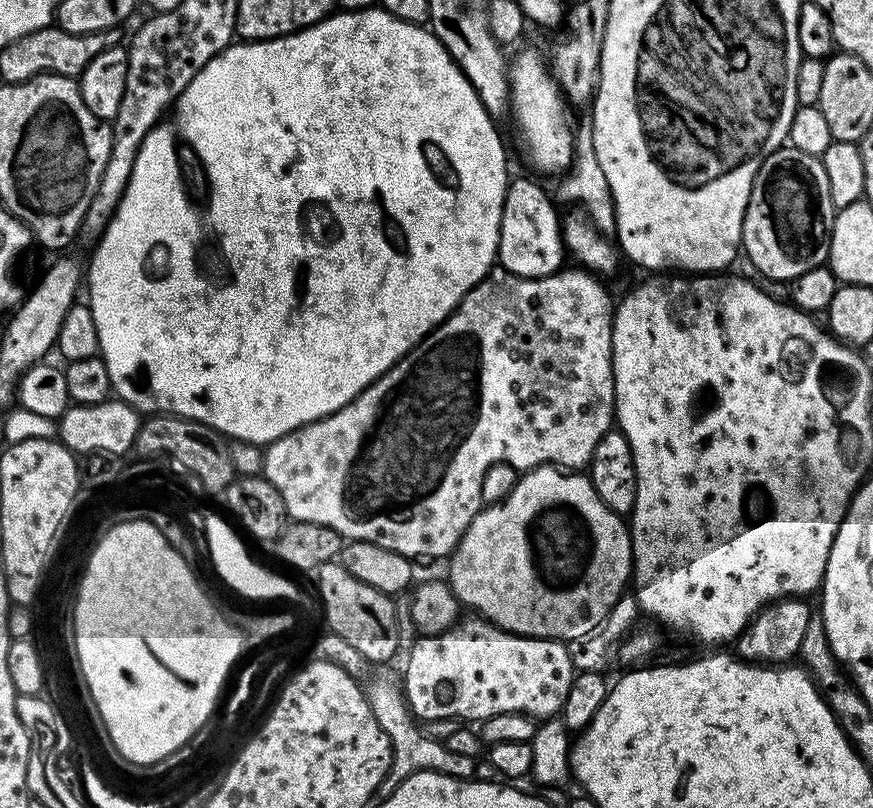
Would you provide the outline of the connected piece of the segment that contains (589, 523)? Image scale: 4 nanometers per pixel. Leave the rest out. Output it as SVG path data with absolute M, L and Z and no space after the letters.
M555 466L533 468L525 471L517 479L514 490L510 490L505 500L481 507L480 513L472 519L460 543L457 544L455 552L451 553L452 565L448 568L448 576L446 575L447 583L452 585L452 592L461 605L468 607L469 604L472 610L479 613L483 619L492 621L493 624L497 624L499 628L504 628L507 632L518 632L521 636L543 636L565 642L587 638L604 623L608 612L615 606L621 593L625 591L624 583L627 580L629 583L632 576L632 537L629 525L625 521L623 524L620 520L623 519L617 513L612 512L602 502L602 498L598 498L592 481L587 475L577 474L572 470L561 470Z

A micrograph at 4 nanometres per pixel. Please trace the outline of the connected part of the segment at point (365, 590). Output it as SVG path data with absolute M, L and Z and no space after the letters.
M333 562L324 564L318 570L320 576L319 603L322 605L322 616L328 624L357 652L368 660L380 664L396 652L400 644L400 628L396 625L396 608L392 605L393 597L387 592L374 590L366 582L358 582L354 574L344 569L343 564Z

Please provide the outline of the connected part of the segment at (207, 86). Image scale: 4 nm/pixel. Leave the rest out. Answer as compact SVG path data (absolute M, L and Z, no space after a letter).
M377 6L368 8L365 12L340 10L327 18L321 18L317 24L312 24L309 28L303 28L300 32L291 32L288 36L279 36L273 40L233 43L217 54L213 60L206 62L203 70L193 78L190 86L176 101L175 112L176 132L168 125L168 122L161 122L150 130L150 134L146 134L136 155L136 161L120 204L112 213L112 221L105 228L104 235L95 245L96 253L92 256L92 265L89 268L87 265L86 268L87 283L88 280L92 283L90 307L94 325L97 326L99 355L103 356L106 362L106 370L110 370L113 393L119 399L127 404L135 405L137 409L145 413L185 416L187 420L196 420L199 424L212 428L221 437L230 436L229 438L233 441L267 446L273 440L290 434L296 428L321 420L324 416L334 414L342 406L349 404L356 395L370 387L383 372L389 372L433 328L447 320L456 311L466 293L478 281L483 280L497 263L496 247L500 241L502 206L510 183L508 162L504 158L504 144L500 141L499 130L496 129L497 121L484 108L484 104L476 93L476 87L468 81L464 71L452 61L452 56L444 49L440 39L427 27L407 24L405 20L394 18Z

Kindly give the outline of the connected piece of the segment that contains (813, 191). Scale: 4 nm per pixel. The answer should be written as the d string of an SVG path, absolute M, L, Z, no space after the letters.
M781 146L764 159L756 172L742 226L742 252L764 276L772 280L794 282L802 274L828 263L828 247L832 237L832 223L837 209L830 198L830 182L826 179L821 157L811 156L791 146Z

